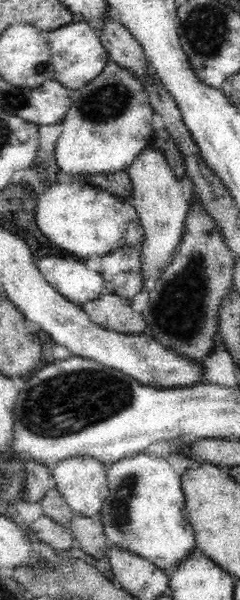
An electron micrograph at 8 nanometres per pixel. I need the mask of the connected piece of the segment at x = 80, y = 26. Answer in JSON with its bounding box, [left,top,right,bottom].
[49,20,109,90]

